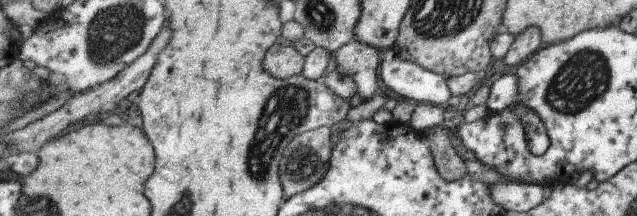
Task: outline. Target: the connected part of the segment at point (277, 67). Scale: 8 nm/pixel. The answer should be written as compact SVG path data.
M274 43L264 60L264 66L268 68L268 72L272 73L272 76L285 79L302 74L305 62L306 57L302 56L296 48Z

